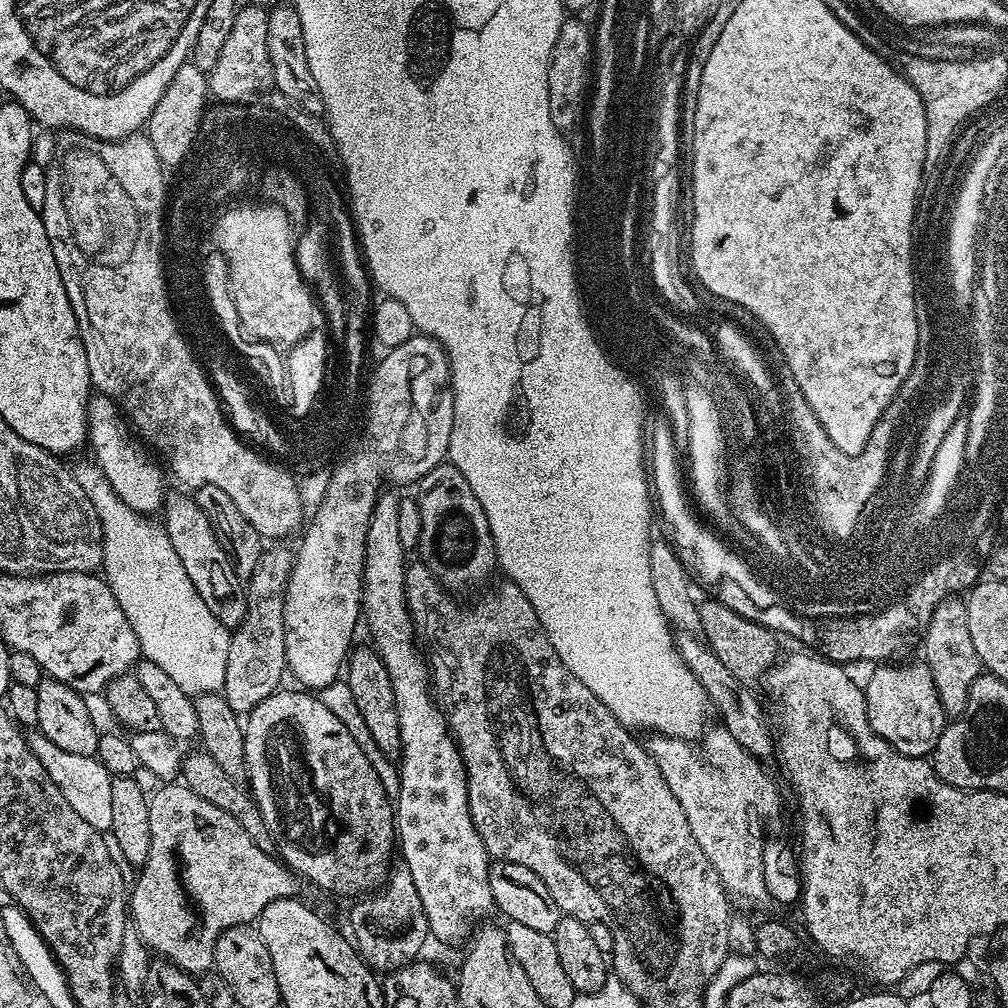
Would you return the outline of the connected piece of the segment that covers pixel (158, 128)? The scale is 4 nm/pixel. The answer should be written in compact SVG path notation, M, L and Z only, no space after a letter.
M186 62L170 78L170 84L158 98L158 104L150 114L146 125L146 135L150 143L154 146L154 154L158 154L161 164L171 166L171 164L180 164L189 159L196 142L196 136L199 134L200 120L204 116L206 105L209 103L210 93L208 91L208 77L201 70Z

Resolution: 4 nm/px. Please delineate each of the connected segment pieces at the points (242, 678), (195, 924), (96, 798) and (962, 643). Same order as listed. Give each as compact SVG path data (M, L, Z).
M265 547L256 569L246 580L248 609L244 621L231 629L226 654L226 676L222 695L237 714L251 712L271 692L281 687L280 675L285 675L284 663L284 585L292 572L294 552L290 547Z
M182 782L161 783L152 792L148 801L148 809L150 810L150 854L139 869L140 877L137 878L136 885L133 888L131 885L130 888L130 920L137 934L142 938L144 945L157 957L177 964L183 972L203 974L213 967L214 942L218 938L218 934L222 934L222 930L239 924L252 924L260 917L262 910L266 910L266 906L270 902L295 897L298 880L287 864L281 862L269 852L258 850L258 846L254 846L254 838L250 838L250 834L246 834L246 830L242 830L242 826L238 826L238 822L234 822L234 818L230 814L226 814L218 806L210 806L210 802L206 802L206 798L198 798L198 794L194 794L194 790L190 790Z
M38 730L33 731L33 736L29 735L27 741L34 758L42 762L54 786L62 790L62 798L66 798L66 802L70 802L70 806L74 806L74 811L83 820L90 822L90 826L94 826L102 833L107 833L112 827L110 822L110 786L114 779L112 773L104 769L96 756L70 754L67 750L54 746L54 742L50 742L50 738L46 738Z
M959 595L940 599L922 635L924 635L922 660L934 678L934 686L938 690L944 715L948 718L959 718L964 715L974 682L982 676L978 649L974 647L974 641L970 638L970 625L966 618L964 600Z

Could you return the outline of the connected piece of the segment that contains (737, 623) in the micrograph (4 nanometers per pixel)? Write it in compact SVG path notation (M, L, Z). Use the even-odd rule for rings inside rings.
M713 598L699 605L702 636L713 654L723 666L734 674L738 682L747 686L754 685L756 679L763 677L772 667L776 656L777 633L771 627L764 627L758 621L748 620L736 613L728 604ZM776 656L776 657L775 657Z

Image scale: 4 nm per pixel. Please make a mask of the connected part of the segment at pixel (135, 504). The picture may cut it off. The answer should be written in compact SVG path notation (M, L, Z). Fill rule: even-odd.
M93 395L88 402L88 444L96 456L97 467L120 500L136 512L152 514L163 505L162 472L154 464L142 460L127 419L108 396ZM132 436L133 438L132 438Z

